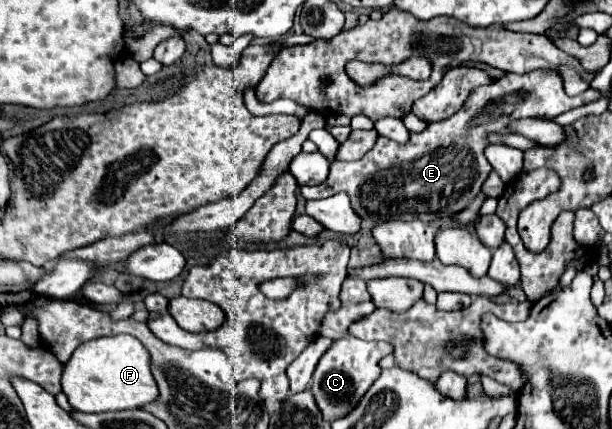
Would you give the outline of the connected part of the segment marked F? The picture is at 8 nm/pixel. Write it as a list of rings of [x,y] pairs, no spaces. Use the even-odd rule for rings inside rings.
[[[128,334],[102,336],[80,344],[62,372],[62,392],[80,412],[110,412],[142,408],[158,396],[146,348]]]

